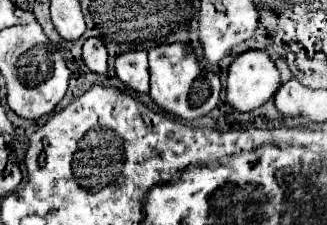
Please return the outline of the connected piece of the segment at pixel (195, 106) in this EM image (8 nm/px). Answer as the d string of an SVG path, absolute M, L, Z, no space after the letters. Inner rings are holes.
M164 44L148 52L150 60L150 98L164 110L186 122L206 116L218 104L220 78L208 70L202 70L194 52L186 44Z

